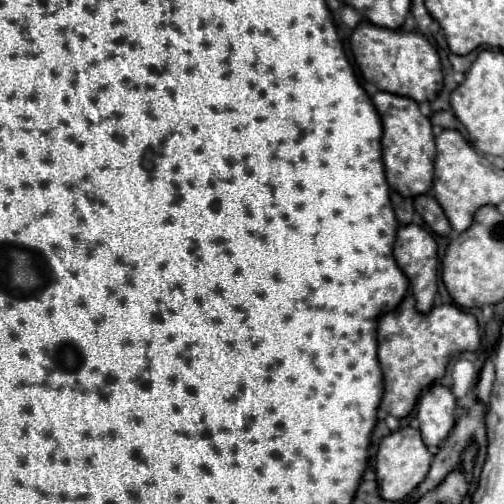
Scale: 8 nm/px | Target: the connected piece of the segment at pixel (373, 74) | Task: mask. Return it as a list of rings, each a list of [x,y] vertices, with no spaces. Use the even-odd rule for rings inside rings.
[[[360,22],[350,36],[350,46],[364,80],[376,84],[378,90],[410,96],[416,102],[432,100],[440,90],[438,84],[442,84],[442,68],[438,52],[420,32],[404,28],[390,30],[370,22]]]

